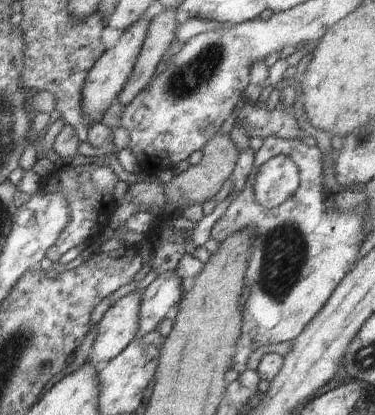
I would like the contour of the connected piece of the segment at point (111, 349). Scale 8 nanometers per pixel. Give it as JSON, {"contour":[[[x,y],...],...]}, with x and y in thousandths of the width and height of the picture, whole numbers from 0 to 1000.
{"contour":[[[384,699],[357,701],[333,716],[320,718],[304,735],[296,735],[272,769],[264,773],[261,802],[243,834],[240,880],[267,887],[341,836],[344,827],[368,810],[368,754],[373,754],[373,728],[379,725]]]}

